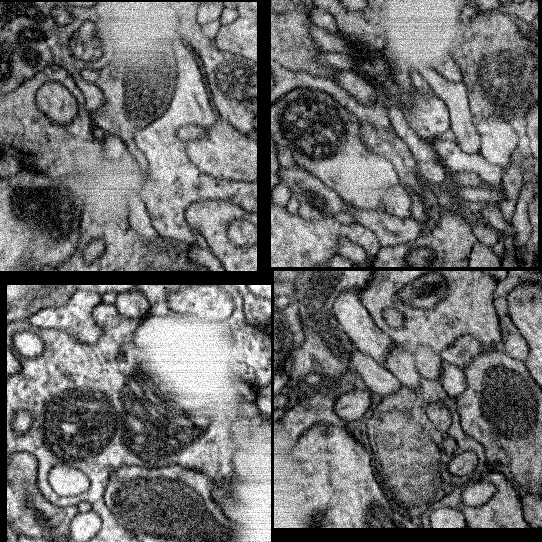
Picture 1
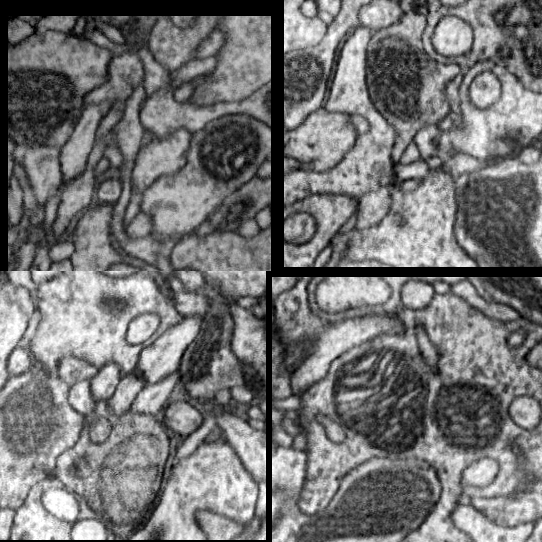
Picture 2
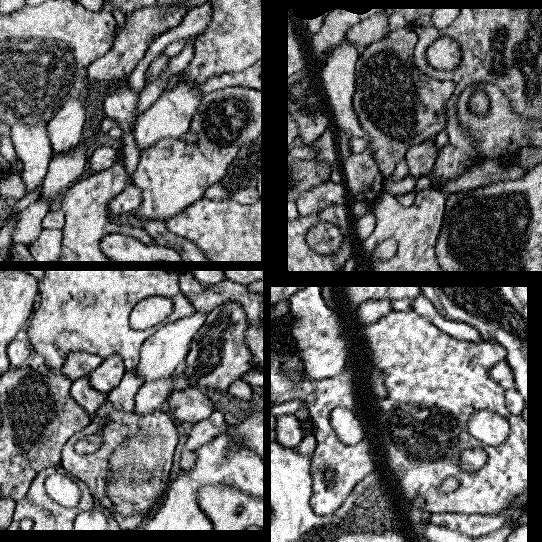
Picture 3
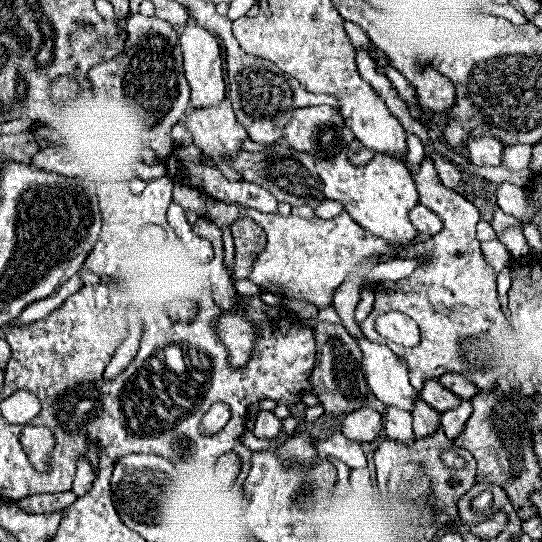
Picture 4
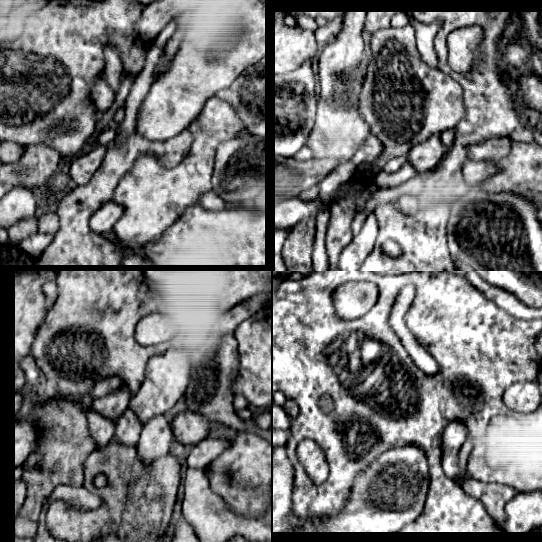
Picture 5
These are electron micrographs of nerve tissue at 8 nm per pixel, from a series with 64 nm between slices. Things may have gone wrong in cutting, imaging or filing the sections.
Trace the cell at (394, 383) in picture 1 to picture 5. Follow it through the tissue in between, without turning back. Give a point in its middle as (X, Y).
(156, 438)

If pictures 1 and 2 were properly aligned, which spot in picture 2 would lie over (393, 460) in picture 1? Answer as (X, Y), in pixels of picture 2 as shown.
(146, 471)

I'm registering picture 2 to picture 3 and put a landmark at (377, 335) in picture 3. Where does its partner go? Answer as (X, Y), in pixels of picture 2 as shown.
(429, 315)

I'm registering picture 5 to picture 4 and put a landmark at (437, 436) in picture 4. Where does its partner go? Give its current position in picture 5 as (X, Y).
(119, 435)

